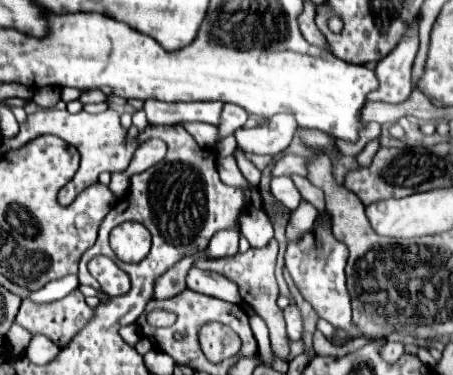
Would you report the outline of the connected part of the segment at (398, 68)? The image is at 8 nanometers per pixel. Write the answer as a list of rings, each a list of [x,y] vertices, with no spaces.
[[[419,18],[411,24],[409,32],[405,32],[401,44],[377,62],[377,92],[369,92],[369,100],[379,102],[403,102],[411,94],[411,66],[419,48],[419,34],[417,34]]]

